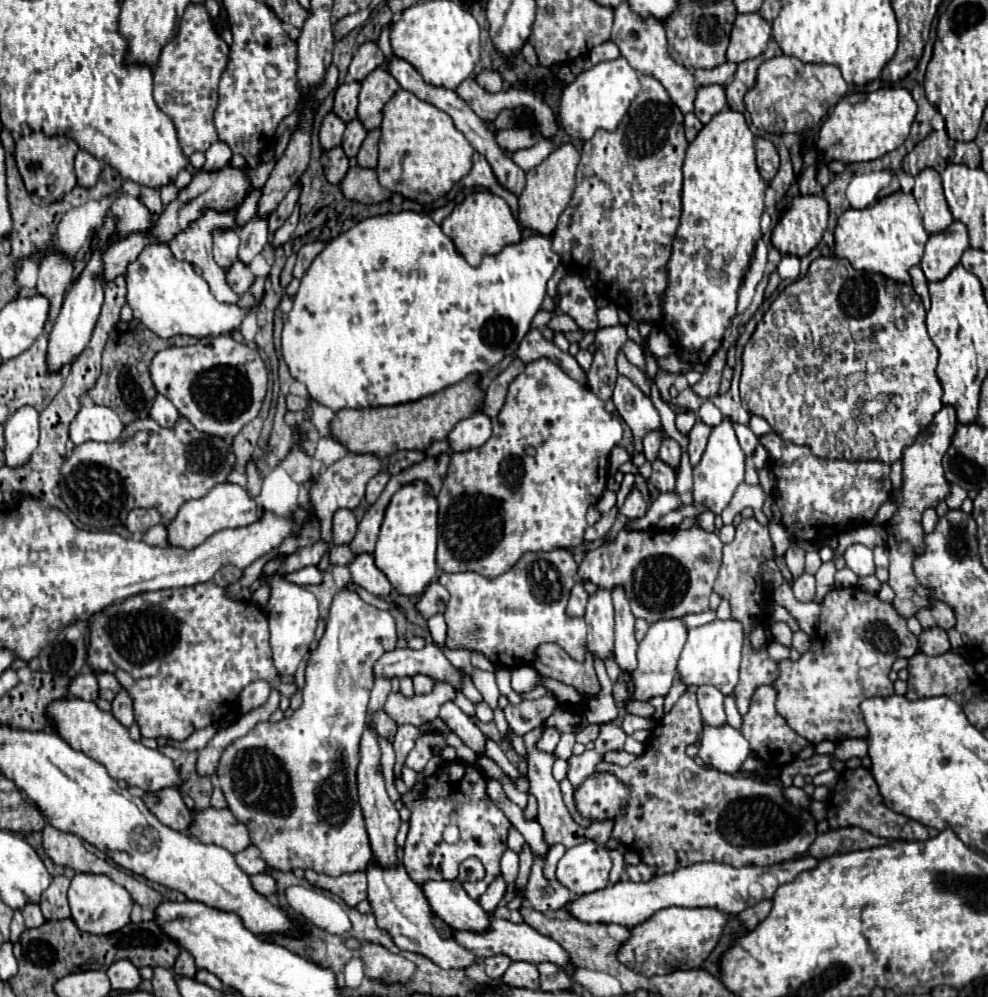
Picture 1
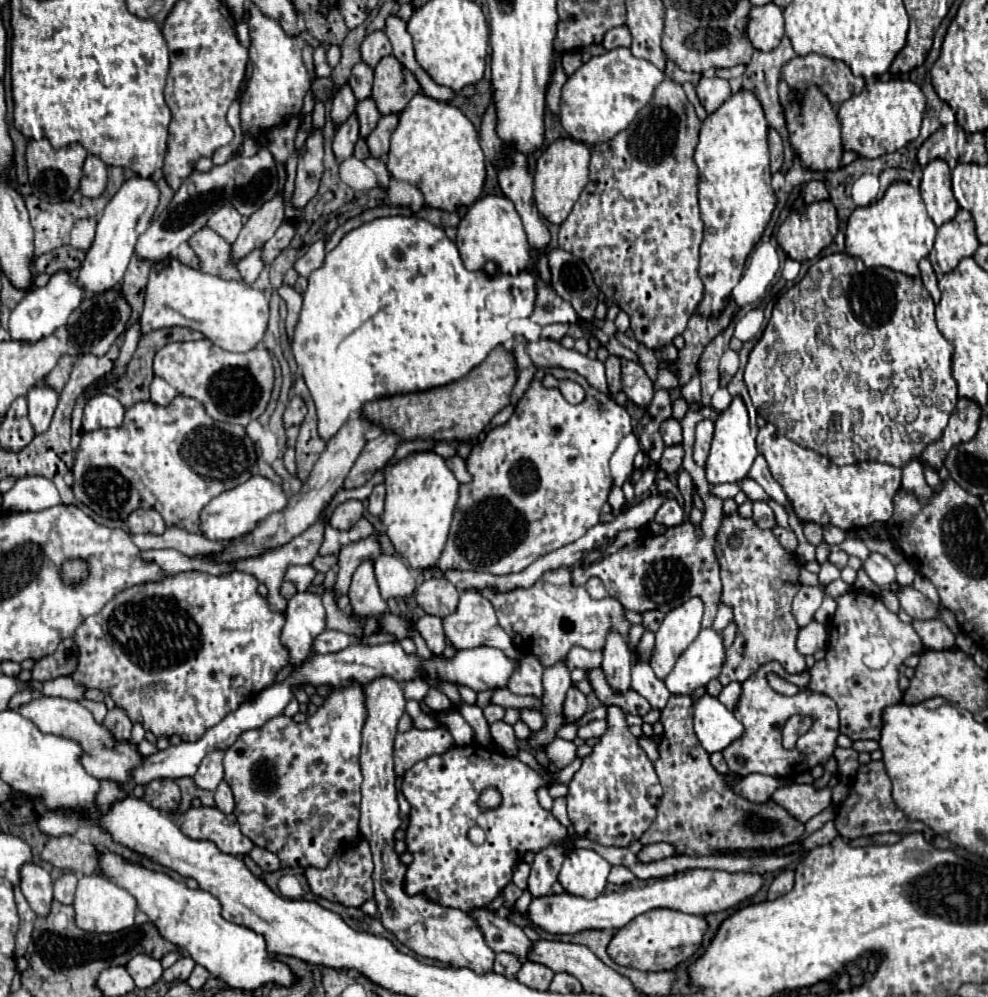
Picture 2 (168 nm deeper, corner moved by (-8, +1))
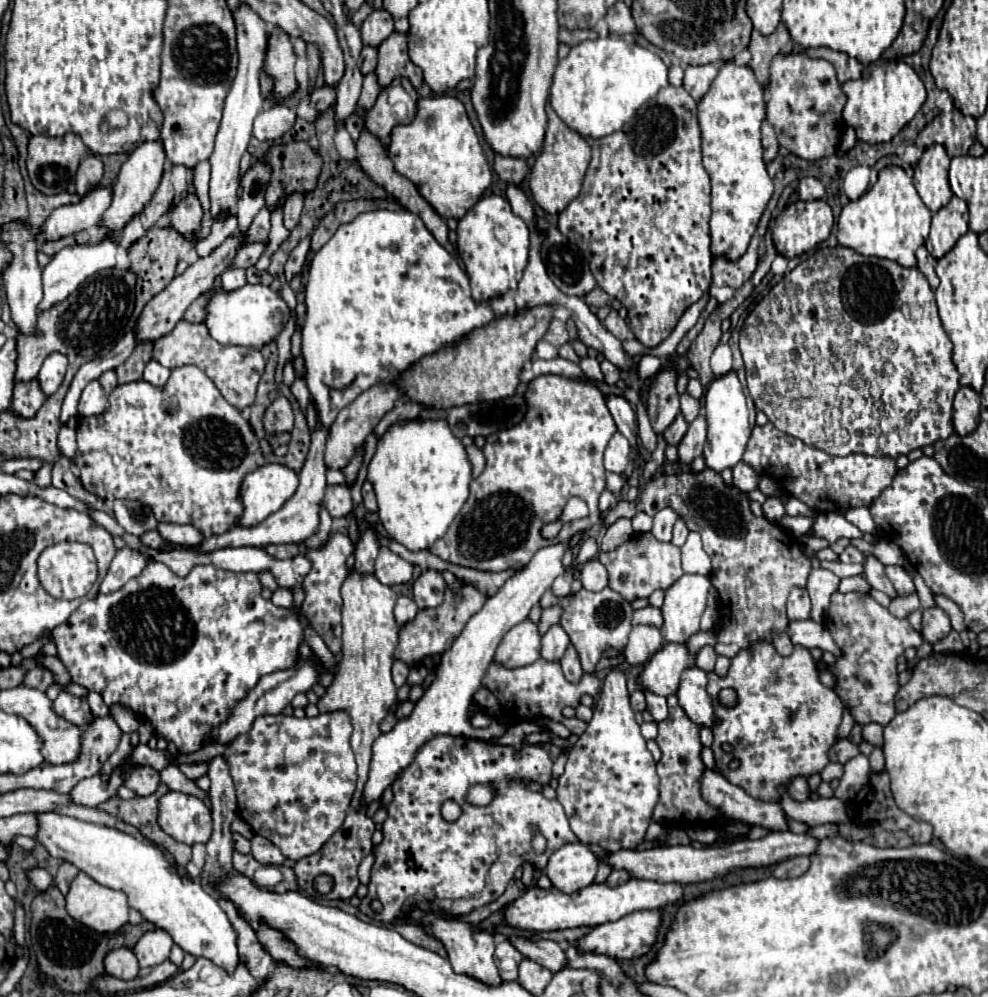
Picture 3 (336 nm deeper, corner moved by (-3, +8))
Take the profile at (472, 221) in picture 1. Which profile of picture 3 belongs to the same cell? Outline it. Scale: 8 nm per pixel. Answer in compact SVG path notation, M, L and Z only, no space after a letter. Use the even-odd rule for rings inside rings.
M500 195L480 197L468 213L458 221L458 253L470 277L472 297L476 301L492 301L514 289L528 261L528 227L512 213L510 203Z

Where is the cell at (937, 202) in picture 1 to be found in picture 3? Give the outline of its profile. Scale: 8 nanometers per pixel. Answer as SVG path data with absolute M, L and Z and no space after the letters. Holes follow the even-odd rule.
M932 145L924 149L922 159L914 169L914 187L932 213L940 211L952 199L948 185L948 165L950 157L946 155L946 149L942 145Z

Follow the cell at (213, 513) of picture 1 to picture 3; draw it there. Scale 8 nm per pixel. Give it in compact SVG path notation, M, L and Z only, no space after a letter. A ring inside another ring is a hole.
M268 463L248 473L240 485L242 515L238 527L254 527L270 513L276 513L296 491L298 475L278 463Z

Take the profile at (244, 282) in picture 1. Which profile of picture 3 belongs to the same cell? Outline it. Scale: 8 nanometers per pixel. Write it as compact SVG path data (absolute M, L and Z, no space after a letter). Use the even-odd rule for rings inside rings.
M186 197L186 205L182 205L182 209L178 209L178 213L174 213L174 229L192 243L192 247L196 247L196 243L200 241L200 229L202 229L202 221L204 221L204 209L202 203L198 201L198 197Z

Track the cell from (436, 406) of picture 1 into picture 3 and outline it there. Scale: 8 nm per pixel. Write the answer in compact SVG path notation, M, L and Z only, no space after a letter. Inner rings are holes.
M542 305L538 309L520 311L514 317L498 317L498 321L492 321L486 329L478 329L474 337L466 337L462 345L446 349L446 353L434 353L434 357L422 357L414 367L408 367L400 377L396 377L394 385L410 401L434 409L450 409L512 397L520 383L518 373L522 371L522 365L530 361L536 341L542 339L542 333L546 333L552 311L552 305Z

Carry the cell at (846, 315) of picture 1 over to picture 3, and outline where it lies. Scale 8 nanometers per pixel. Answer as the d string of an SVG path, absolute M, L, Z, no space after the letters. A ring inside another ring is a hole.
M820 247L816 249L806 261L802 261L796 269L784 275L784 279L770 289L770 293L754 307L754 311L746 317L744 327L740 331L740 351L746 365L746 379L748 379L748 391L754 401L754 405L766 413L770 423L804 441L806 445L812 445L816 449L826 451L828 455L850 455L850 453L864 453L864 455L886 455L896 459L898 455L908 455L914 449L920 449L924 445L932 445L938 439L946 439L954 433L952 429L952 399L956 391L960 389L960 375L952 363L952 343L942 329L934 293L926 281L926 277L916 269L902 267L888 259L878 257L864 257L848 247Z

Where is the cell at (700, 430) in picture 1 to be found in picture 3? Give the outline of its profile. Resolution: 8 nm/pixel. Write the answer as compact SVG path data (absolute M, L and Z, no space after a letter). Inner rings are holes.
M698 415L698 417L690 423L690 427L688 427L684 439L682 439L680 445L678 445L680 465L688 465L692 459L700 457L704 443L706 443L706 417L704 417L704 415Z

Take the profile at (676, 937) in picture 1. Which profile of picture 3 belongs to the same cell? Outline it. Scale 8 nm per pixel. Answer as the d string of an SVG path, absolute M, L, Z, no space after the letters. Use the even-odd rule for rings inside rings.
M658 909L634 911L618 921L594 927L586 937L582 937L582 941L578 941L578 947L582 951L602 953L614 959L636 959L636 957L646 955L652 949L652 945L656 943L656 933L658 933L660 923L662 923L662 913Z

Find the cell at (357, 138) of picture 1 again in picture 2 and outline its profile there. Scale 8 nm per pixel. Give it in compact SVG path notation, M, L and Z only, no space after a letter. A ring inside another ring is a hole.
M367 98L367 100L361 100L357 104L357 114L359 114L359 126L361 126L361 136L367 136L379 122L381 118L381 112L377 110L377 104L375 100Z

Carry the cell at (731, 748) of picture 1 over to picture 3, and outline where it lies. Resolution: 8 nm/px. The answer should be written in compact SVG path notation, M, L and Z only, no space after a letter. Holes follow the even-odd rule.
M686 669L686 673L682 673L682 689L678 689L676 697L680 707L698 727L712 729L714 725L718 725L718 717L714 713L712 697L708 695L706 685L708 677L706 673L702 673L702 669Z

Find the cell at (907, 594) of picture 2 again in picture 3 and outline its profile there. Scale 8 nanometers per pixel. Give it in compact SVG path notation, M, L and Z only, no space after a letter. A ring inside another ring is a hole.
M874 557L864 559L864 579L870 583L870 587L884 591L890 599L898 597L898 591L894 589L890 579L884 575L884 565L878 559L874 559Z

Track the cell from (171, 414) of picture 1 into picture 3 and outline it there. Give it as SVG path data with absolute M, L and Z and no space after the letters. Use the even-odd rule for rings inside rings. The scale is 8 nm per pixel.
M150 361L148 365L146 365L146 369L144 369L144 379L148 381L148 383L152 383L152 385L156 385L156 387L162 387L166 381L168 381L168 377L170 377L170 371L166 369L166 367L162 367L158 361Z

